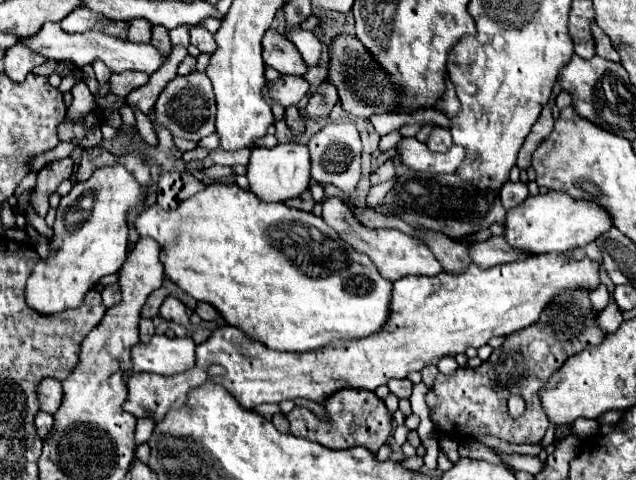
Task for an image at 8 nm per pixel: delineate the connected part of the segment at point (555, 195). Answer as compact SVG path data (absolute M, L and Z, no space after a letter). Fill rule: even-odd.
M550 190L546 194L528 196L520 206L508 212L506 224L506 240L512 246L526 248L532 254L546 254L546 252L568 252L574 248L582 248L588 242L594 242L598 236L612 228L612 218L604 212L602 206L592 204L590 200L574 200L566 196L566 192Z

